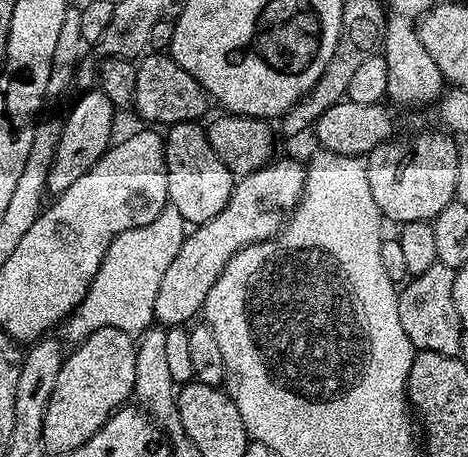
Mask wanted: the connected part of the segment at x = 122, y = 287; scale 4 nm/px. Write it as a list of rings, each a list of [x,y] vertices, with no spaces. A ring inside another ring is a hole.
[[[166,206],[163,213],[159,213],[155,220],[148,225],[137,229],[127,229],[124,233],[117,234],[108,246],[107,253],[103,257],[103,265],[92,279],[92,285],[88,287],[83,301],[69,316],[63,327],[64,340],[68,346],[74,347],[81,344],[91,335],[103,328],[119,328],[121,332],[127,332],[132,336],[138,336],[153,322],[155,296],[159,293],[160,282],[167,273],[168,266],[175,261],[175,256],[182,248],[182,241],[187,234],[187,224],[177,209]]]

